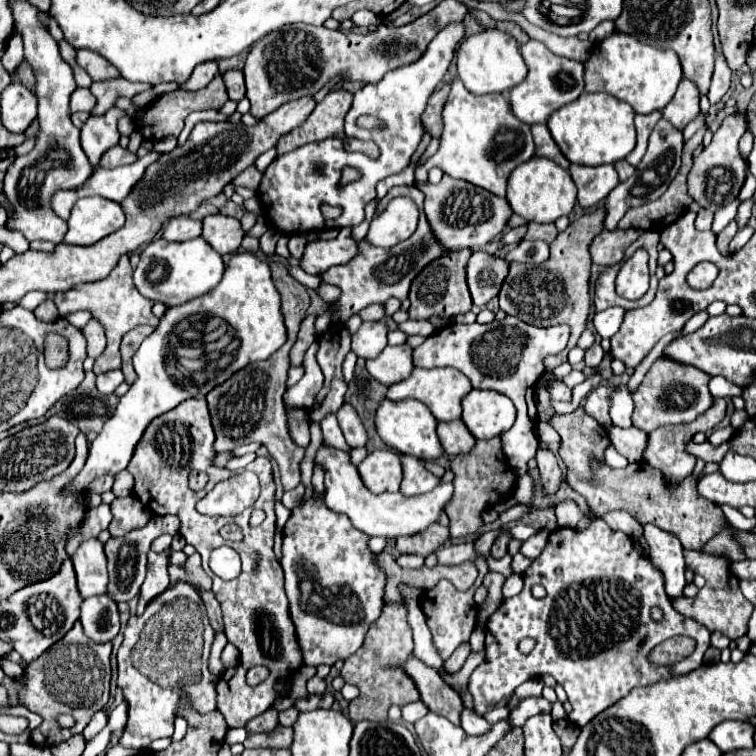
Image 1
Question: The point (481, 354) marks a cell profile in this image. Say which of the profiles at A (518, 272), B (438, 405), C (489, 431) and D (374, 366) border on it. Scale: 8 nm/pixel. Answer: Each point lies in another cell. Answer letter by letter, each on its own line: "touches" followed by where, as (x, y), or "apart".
A: touches (545, 327)
B: touches (453, 368)
C: touches (507, 398)
D: touches (412, 359)

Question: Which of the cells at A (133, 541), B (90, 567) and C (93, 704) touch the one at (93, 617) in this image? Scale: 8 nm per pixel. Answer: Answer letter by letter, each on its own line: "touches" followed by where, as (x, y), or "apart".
A: touches (111, 598)
B: touches (94, 595)
C: touches (89, 637)

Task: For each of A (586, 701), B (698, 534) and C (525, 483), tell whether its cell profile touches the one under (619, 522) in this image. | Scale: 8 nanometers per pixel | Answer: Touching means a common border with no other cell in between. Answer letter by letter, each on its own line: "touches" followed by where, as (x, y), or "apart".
A: touches (617, 529)
B: touches (627, 512)
C: apart

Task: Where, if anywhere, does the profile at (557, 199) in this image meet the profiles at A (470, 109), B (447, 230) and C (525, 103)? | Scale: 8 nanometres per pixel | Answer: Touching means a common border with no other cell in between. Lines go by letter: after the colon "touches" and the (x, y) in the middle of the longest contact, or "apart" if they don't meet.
A: touches (512, 172)
B: touches (509, 204)
C: apart

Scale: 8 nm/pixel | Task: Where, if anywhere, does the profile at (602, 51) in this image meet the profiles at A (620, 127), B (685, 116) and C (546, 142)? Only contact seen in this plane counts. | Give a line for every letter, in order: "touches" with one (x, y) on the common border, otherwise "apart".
A: touches (615, 98)
B: touches (672, 96)
C: apart

